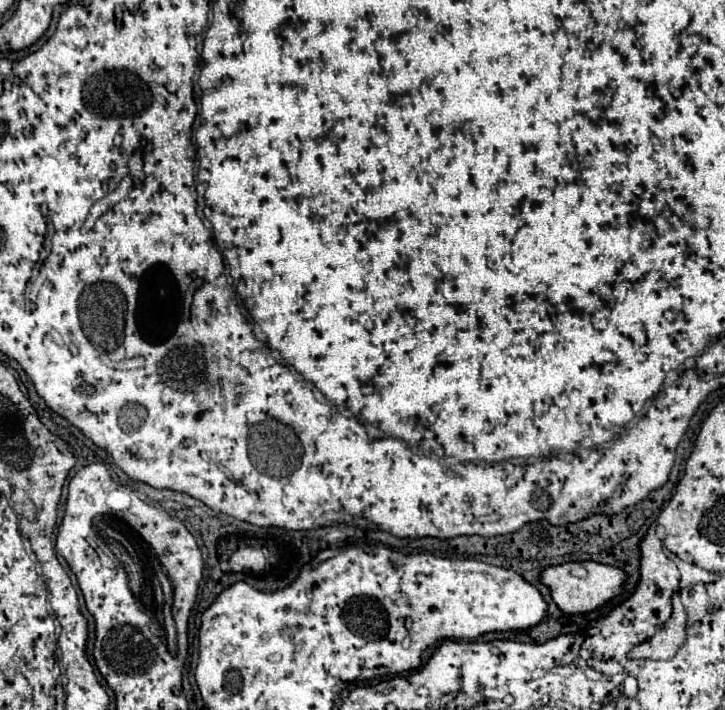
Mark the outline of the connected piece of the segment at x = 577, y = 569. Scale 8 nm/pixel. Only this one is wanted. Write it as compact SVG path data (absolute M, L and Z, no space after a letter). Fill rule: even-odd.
M582 561L582 563L564 563L556 567L548 567L542 573L542 581L550 587L554 603L564 613L588 613L602 605L606 605L610 599L622 593L626 573L614 565L602 565L594 561Z

